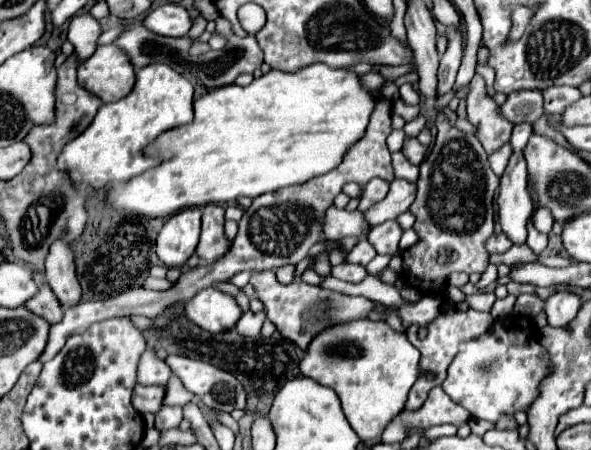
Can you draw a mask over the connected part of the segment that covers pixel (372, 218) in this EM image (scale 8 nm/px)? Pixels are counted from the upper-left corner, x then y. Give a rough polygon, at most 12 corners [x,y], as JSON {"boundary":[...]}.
{"boundary":[[391,182],[389,194],[365,212],[371,228],[395,220],[415,200],[415,184]]}

